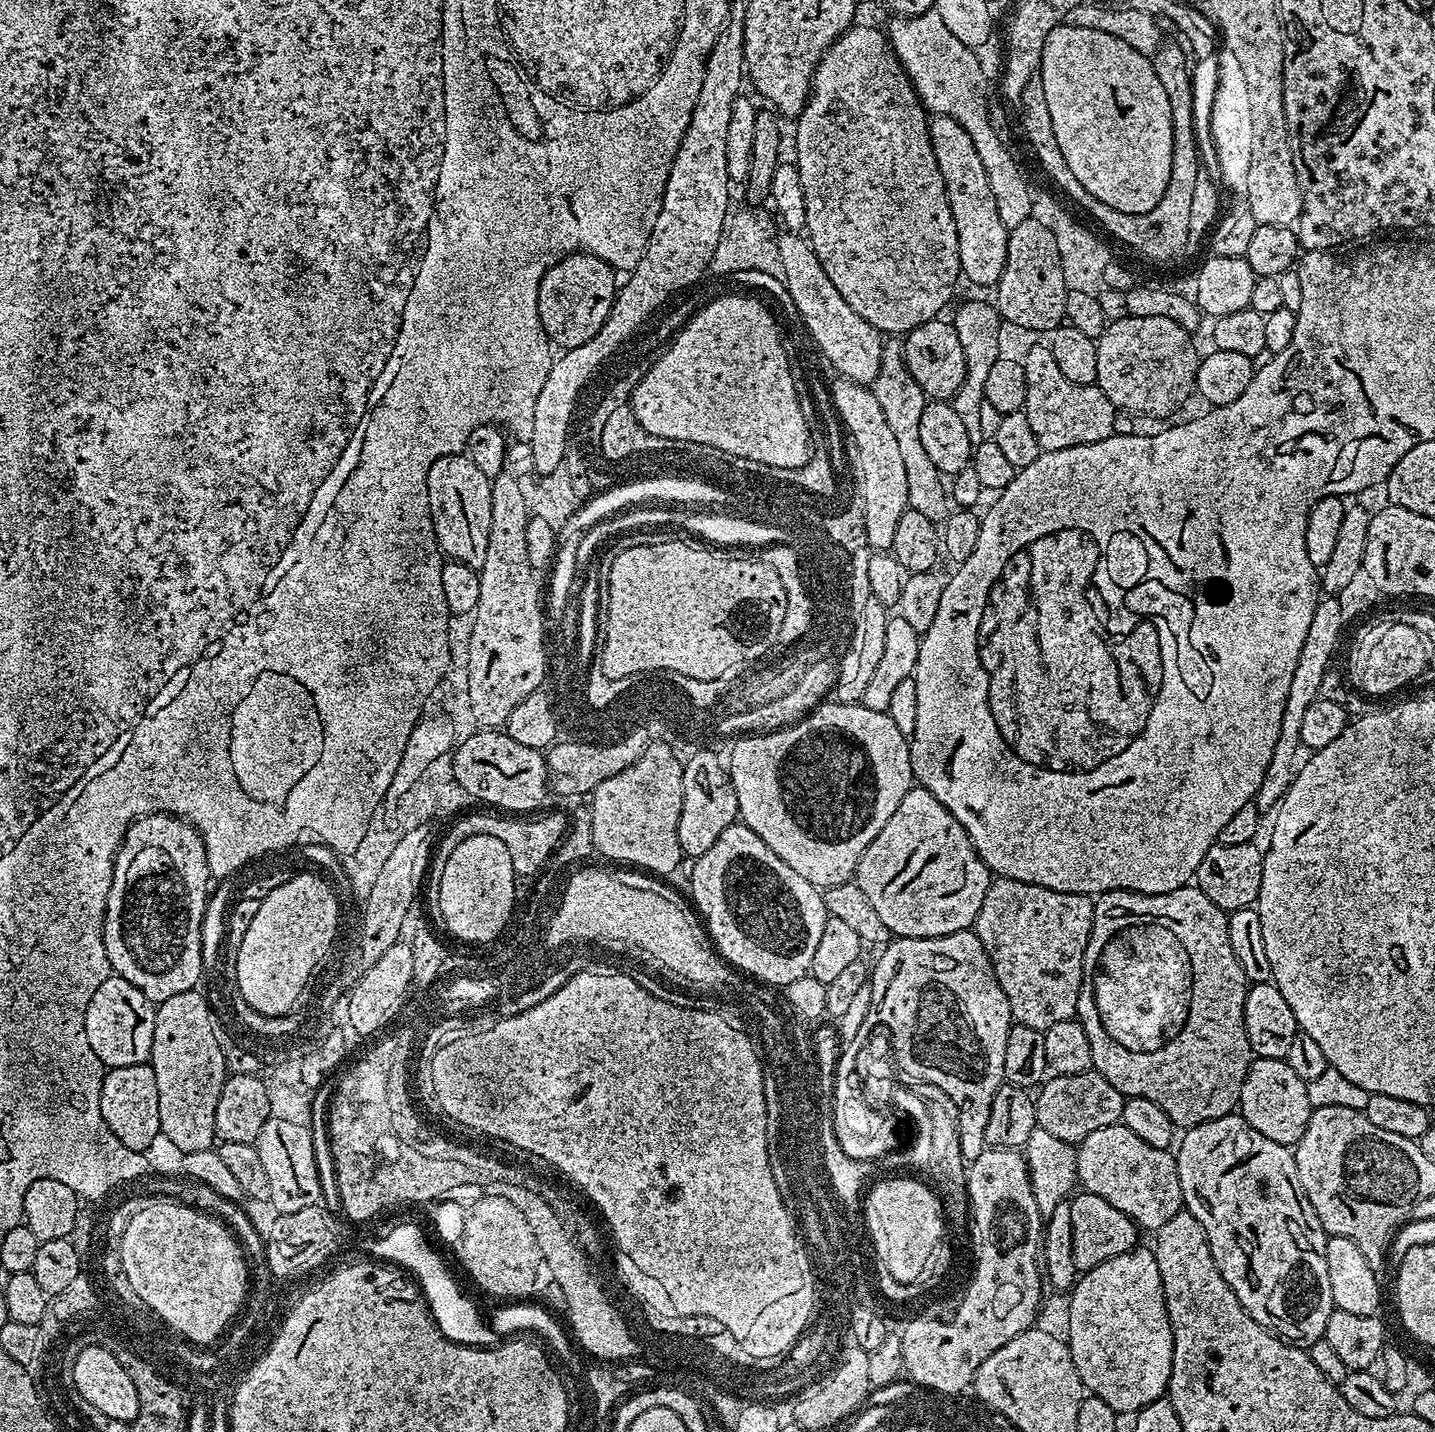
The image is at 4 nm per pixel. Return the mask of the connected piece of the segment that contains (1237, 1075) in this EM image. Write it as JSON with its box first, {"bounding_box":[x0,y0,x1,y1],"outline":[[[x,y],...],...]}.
{"bounding_box":[1076,886,1254,1130],"outline":[[[1195,886],[1153,896],[1141,892],[1102,892],[1095,897],[1092,909],[1092,933],[1086,946],[1084,968],[1092,968],[1092,956],[1116,932],[1116,924],[1132,924],[1132,920],[1160,920],[1160,924],[1168,924],[1188,944],[1192,964],[1196,964],[1196,1004],[1192,1004],[1192,1020],[1188,1020],[1184,1036],[1168,1052],[1156,1052],[1156,1056],[1128,1056],[1124,1048],[1108,1044],[1108,1036],[1100,1032],[1100,1024],[1092,1016],[1092,996],[1078,1000],[1076,1016],[1090,1042],[1092,1068],[1101,1072],[1106,1082],[1125,1098],[1137,1096],[1157,1103],[1177,1129],[1187,1130],[1229,1115],[1239,1105],[1242,1082],[1254,1057],[1244,1025],[1250,982],[1238,958],[1234,958],[1226,913]]]}

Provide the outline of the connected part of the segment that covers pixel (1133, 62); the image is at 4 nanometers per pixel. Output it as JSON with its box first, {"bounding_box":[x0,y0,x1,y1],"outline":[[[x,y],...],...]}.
{"bounding_box":[1038,23,1172,214],"outline":[[[1074,23],[1058,24],[1056,28],[1050,30],[1049,36],[1045,40],[1045,46],[1041,54],[1041,62],[1038,71],[1040,89],[1046,94],[1047,109],[1050,110],[1050,119],[1053,123],[1054,138],[1058,142],[1058,150],[1070,166],[1070,174],[1078,178],[1086,190],[1098,198],[1098,202],[1106,202],[1106,206],[1118,210],[1122,214],[1146,214],[1162,202],[1164,186],[1172,169],[1172,111],[1170,110],[1170,98],[1166,96],[1166,90],[1158,80],[1154,72],[1154,66],[1133,46],[1128,46],[1122,42],[1121,38],[1116,38],[1111,34],[1102,33],[1100,30],[1086,29]]]}

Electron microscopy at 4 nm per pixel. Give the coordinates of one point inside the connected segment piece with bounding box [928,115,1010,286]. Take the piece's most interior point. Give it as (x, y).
(982, 236)

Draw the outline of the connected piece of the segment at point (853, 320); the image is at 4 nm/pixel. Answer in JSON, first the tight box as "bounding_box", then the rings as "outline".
{"bounding_box":[775,230,885,386],"outline":[[[791,230],[783,233],[775,239],[779,262],[784,264],[783,283],[807,328],[805,331],[811,343],[820,347],[821,354],[840,371],[837,373],[841,377],[856,380],[865,386],[871,385],[880,369],[885,345],[882,333],[855,313],[842,294],[838,293],[807,237]]]}

